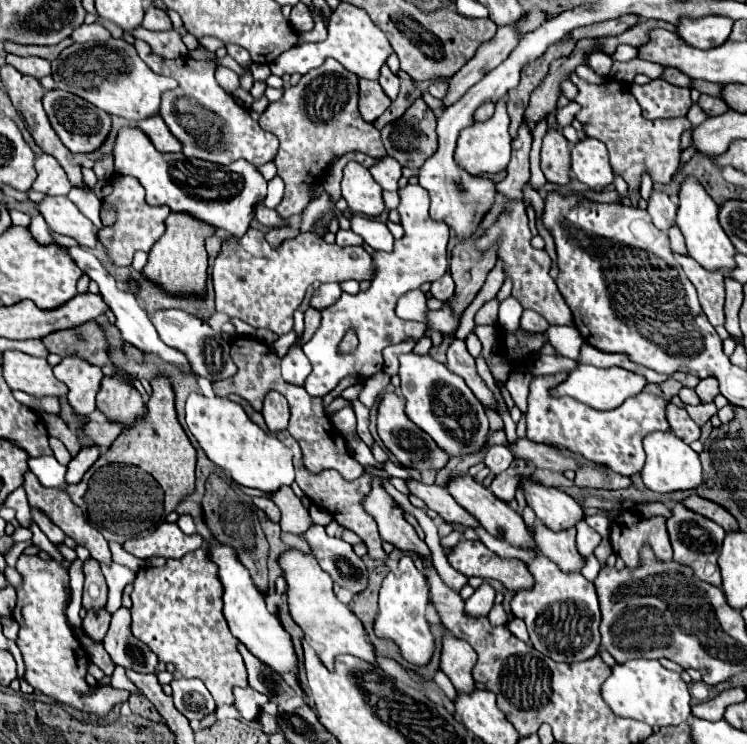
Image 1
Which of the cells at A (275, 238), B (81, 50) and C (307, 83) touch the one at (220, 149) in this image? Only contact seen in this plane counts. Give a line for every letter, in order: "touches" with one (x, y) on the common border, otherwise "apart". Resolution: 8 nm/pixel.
A: apart
B: touches (157, 73)
C: touches (273, 135)

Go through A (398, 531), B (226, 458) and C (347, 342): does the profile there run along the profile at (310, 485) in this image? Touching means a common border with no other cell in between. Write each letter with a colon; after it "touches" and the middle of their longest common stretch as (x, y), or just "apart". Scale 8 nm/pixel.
A: touches (370, 513)
B: touches (292, 454)
C: apart

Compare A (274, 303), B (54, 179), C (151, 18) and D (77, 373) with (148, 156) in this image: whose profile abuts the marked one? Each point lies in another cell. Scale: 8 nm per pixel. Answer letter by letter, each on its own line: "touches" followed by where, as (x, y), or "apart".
A: touches (239, 236)
B: apart
C: apart
D: apart

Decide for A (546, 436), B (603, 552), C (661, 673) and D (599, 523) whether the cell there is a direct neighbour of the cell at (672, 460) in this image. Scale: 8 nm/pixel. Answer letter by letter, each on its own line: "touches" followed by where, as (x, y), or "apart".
A: touches (643, 446)
B: apart
C: apart
D: apart

